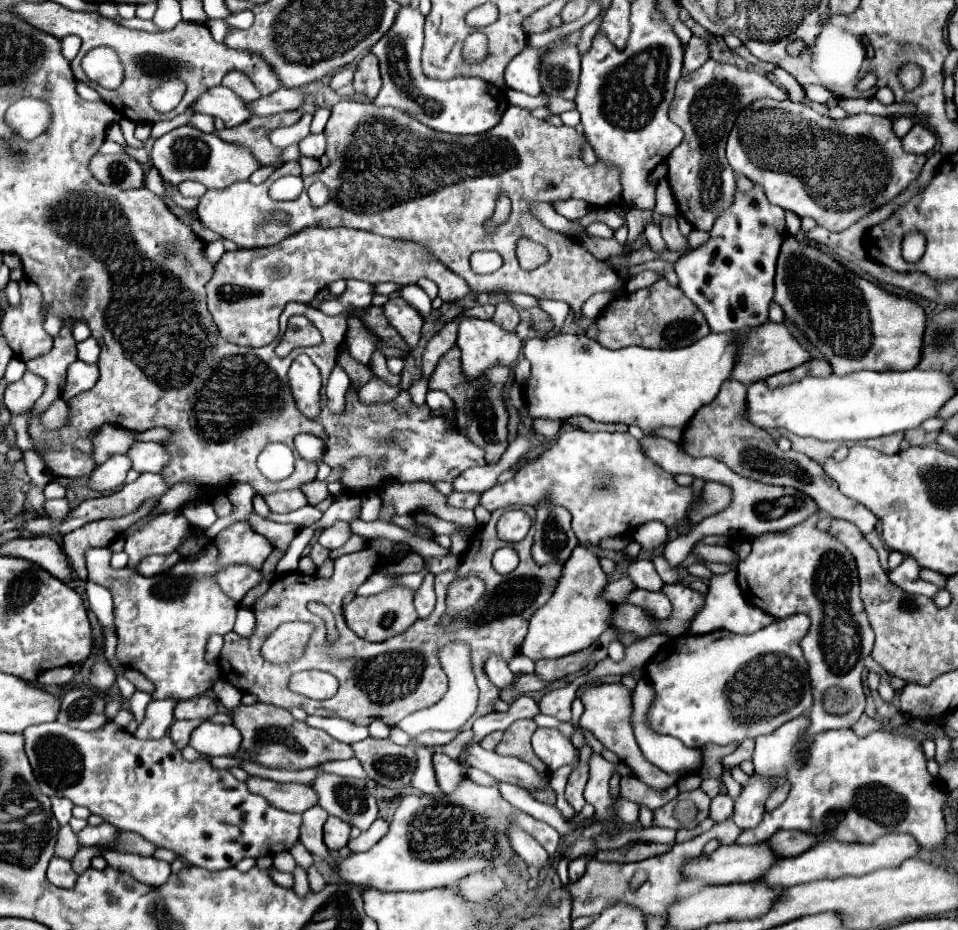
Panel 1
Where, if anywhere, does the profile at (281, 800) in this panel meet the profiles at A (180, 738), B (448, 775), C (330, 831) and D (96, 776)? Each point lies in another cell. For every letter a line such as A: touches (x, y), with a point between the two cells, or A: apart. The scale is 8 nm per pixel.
A: apart
B: apart
C: apart
D: touches (269, 801)

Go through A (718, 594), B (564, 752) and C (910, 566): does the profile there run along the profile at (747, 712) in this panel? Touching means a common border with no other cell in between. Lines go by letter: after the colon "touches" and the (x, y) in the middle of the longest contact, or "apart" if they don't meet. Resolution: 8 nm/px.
A: touches (730, 630)
B: apart
C: apart

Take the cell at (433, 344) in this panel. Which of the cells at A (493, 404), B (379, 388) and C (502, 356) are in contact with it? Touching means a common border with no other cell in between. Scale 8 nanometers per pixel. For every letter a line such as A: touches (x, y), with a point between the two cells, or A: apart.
A: touches (438, 361)
B: apart
C: touches (457, 332)

